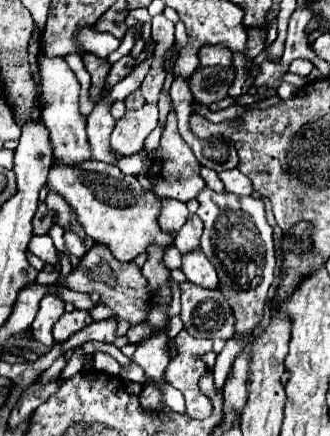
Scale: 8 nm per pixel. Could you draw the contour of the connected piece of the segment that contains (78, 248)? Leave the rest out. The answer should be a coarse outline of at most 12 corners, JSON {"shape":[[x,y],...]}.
{"shape":[[65,231],[65,247],[75,257],[89,251],[73,231]]}

